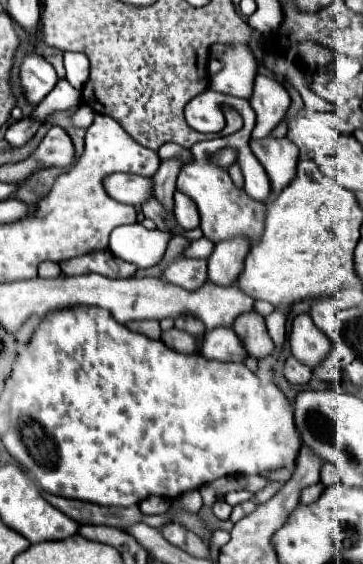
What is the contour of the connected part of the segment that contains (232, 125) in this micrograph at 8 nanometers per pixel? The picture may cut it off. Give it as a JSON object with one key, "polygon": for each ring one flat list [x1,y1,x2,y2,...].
{"polygon":[[222,106,222,110,225,116,226,126,215,136,227,136,227,134,233,134,237,132,239,128,243,126,243,120,240,114,229,106]]}

